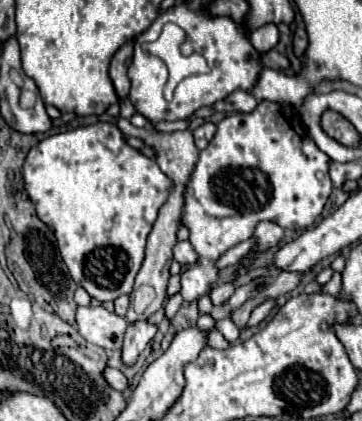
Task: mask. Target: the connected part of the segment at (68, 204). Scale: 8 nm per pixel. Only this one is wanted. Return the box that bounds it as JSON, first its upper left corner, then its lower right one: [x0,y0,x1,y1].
[23,121,173,301]

